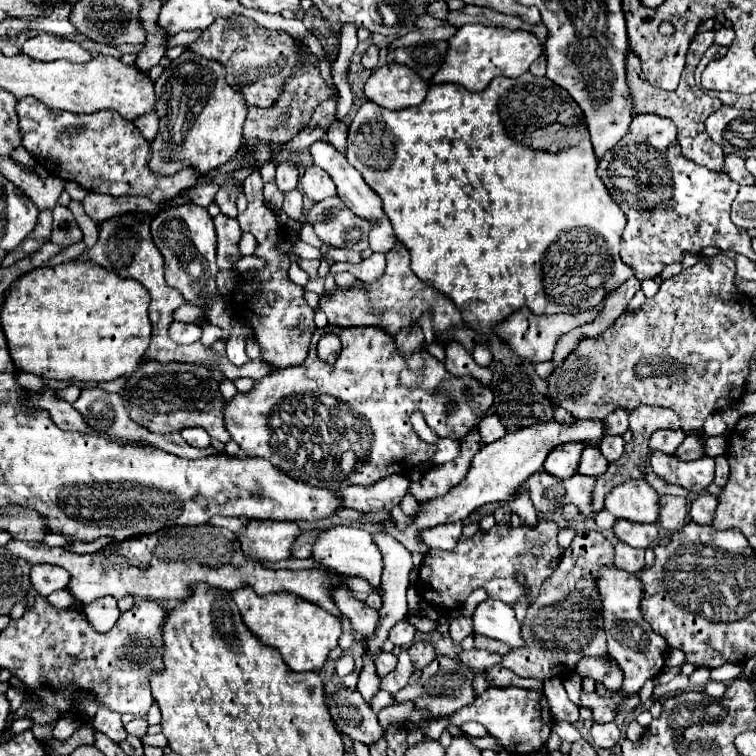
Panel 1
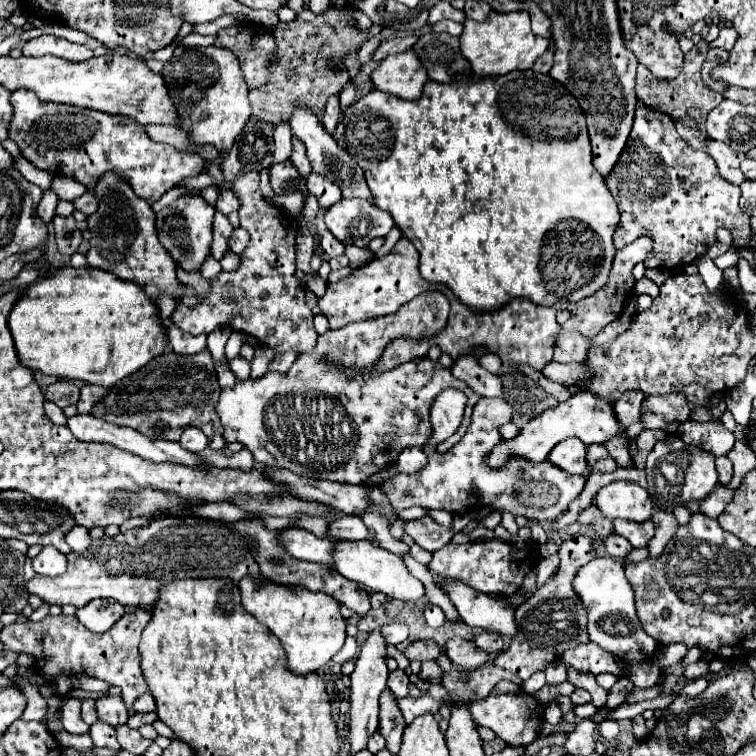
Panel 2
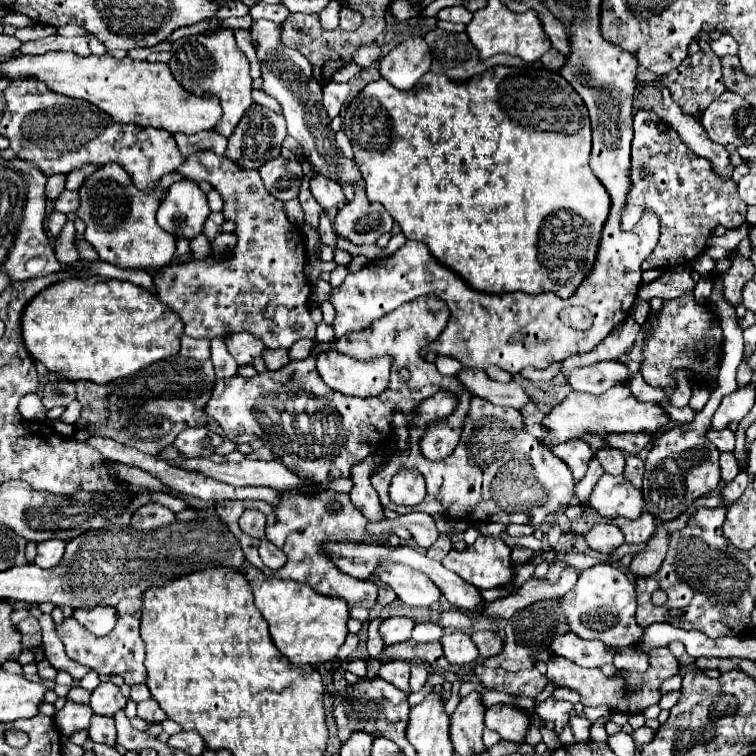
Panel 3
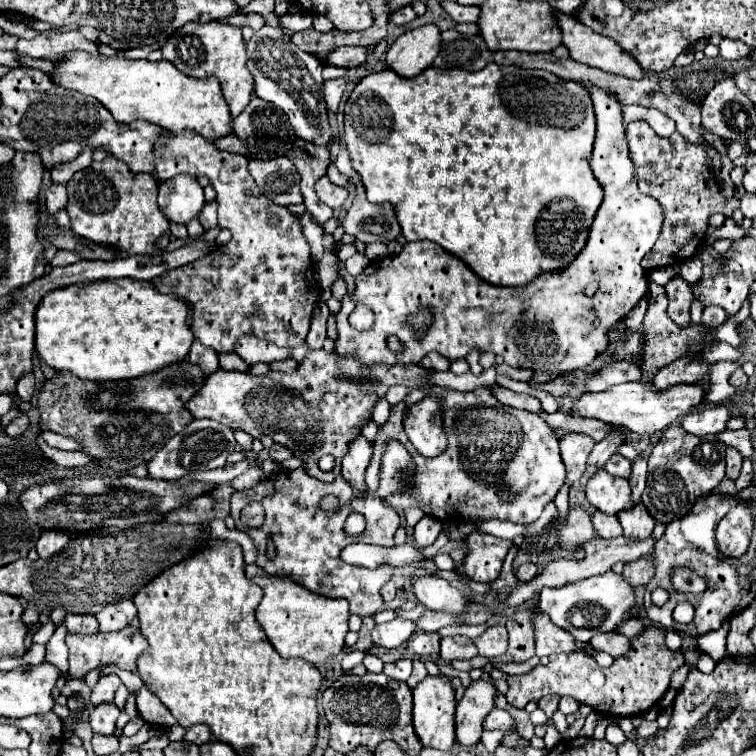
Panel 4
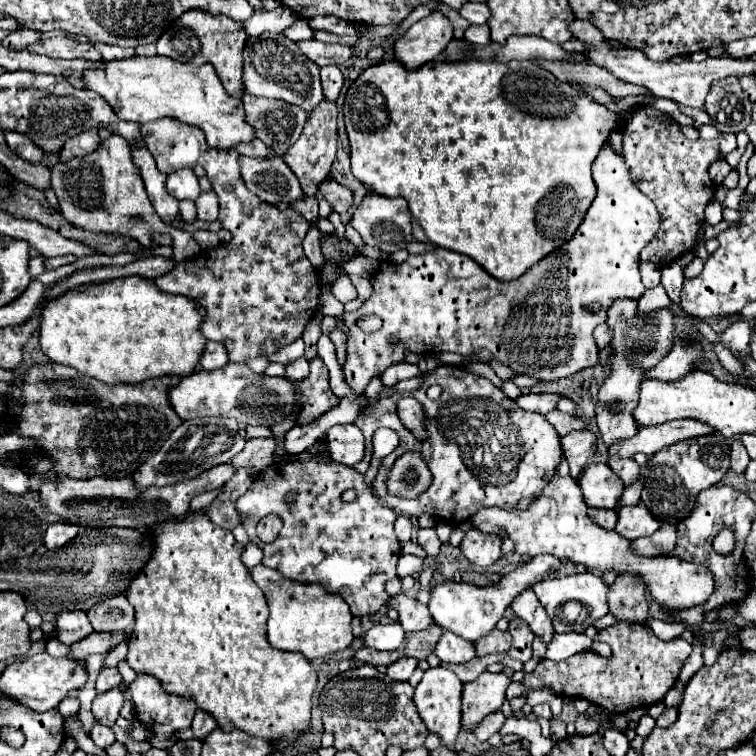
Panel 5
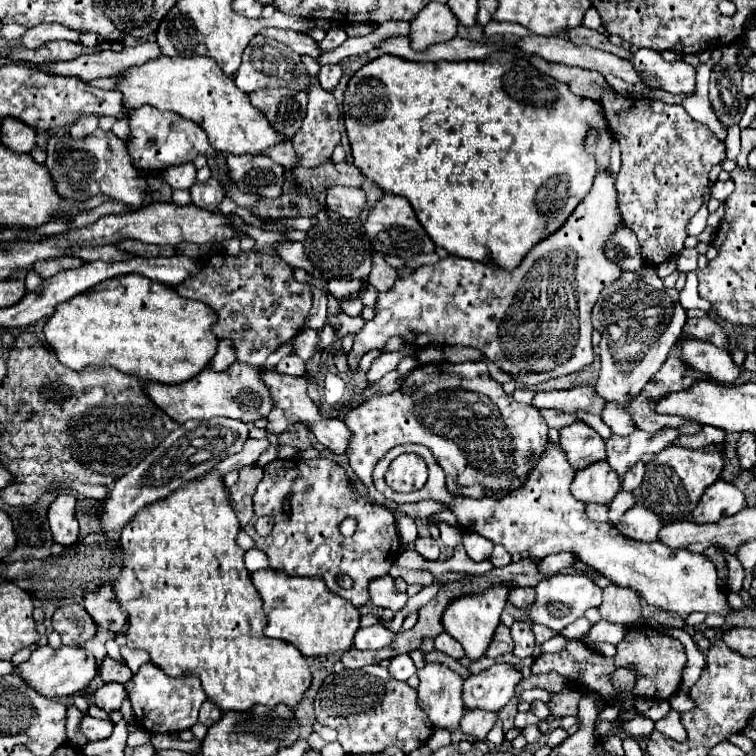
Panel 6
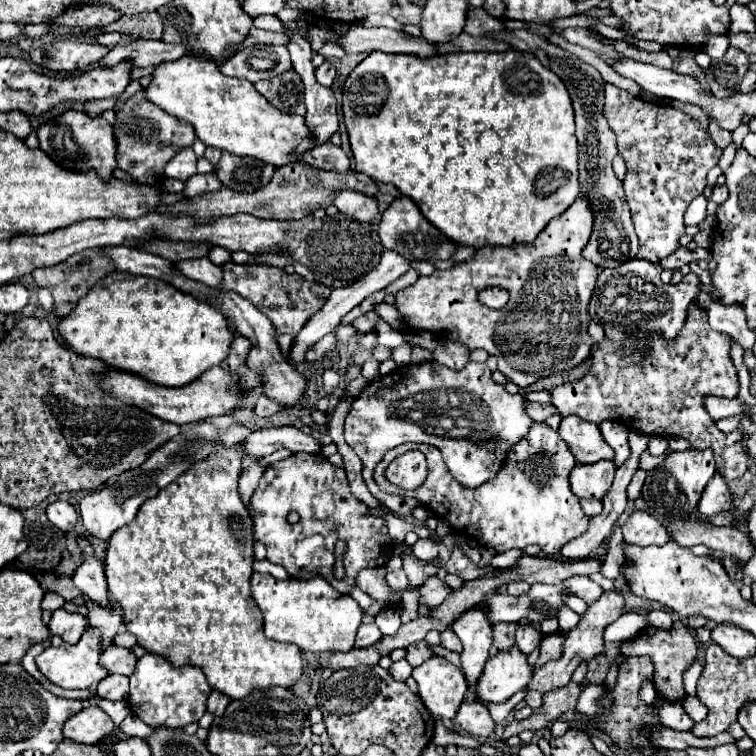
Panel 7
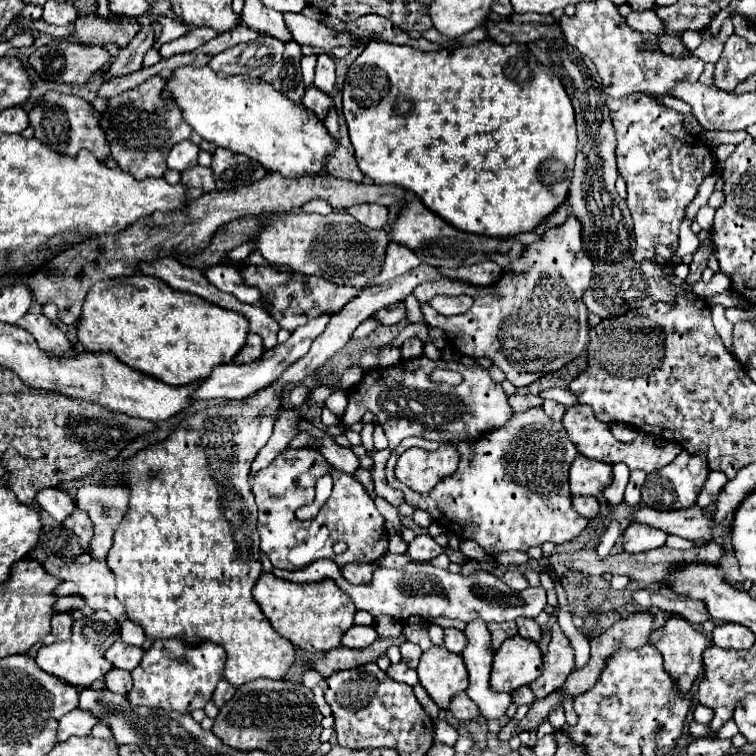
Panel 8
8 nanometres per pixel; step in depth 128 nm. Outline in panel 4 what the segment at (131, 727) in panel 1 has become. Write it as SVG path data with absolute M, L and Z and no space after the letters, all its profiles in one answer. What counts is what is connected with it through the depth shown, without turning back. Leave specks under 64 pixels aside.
M142 686L142 690L136 696L136 706L140 716L148 722L148 724L156 724L156 726L172 726L176 724L174 716L164 708L164 704L158 700L158 696L154 696L146 686Z

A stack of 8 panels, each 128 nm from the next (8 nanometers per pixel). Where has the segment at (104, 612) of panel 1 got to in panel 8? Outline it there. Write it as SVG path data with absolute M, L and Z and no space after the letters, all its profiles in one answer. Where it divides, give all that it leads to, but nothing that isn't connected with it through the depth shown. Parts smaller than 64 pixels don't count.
M68 610L68 612L58 612L52 616L52 634L58 638L58 640L68 640L70 638L70 632L72 632L72 624L74 624L74 616L72 616L74 610Z

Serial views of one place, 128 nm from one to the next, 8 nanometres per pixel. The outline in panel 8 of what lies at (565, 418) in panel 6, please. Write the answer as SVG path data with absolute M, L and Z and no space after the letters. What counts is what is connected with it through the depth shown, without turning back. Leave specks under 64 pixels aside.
M512 394L510 396L510 404L514 412L526 412L530 408L542 406L544 400L540 396L532 396L532 394Z

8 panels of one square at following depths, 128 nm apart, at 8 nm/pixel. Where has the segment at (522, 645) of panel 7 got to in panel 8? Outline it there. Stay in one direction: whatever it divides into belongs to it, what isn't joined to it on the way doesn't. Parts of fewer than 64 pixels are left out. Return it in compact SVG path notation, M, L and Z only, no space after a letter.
M520 618L520 620L516 620L516 624L518 624L518 634L522 638L532 640L532 642L540 642L542 630L540 630L540 626L532 618Z

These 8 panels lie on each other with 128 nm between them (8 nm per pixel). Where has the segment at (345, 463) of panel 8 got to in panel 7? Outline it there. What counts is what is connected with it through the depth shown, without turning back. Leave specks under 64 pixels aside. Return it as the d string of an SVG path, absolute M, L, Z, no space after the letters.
M294 426L254 430L244 440L244 454L250 456L250 458L270 456L278 448L288 448L294 454L296 452L310 452L310 454L314 454L314 452L318 454L320 452L320 444L312 436L300 432Z

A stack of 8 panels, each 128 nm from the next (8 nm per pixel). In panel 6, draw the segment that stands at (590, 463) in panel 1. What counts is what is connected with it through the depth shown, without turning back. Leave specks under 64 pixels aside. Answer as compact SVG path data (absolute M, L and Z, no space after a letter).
M638 462L638 464L634 464L634 466L624 474L624 478L622 478L622 490L632 492L634 488L638 488L640 482L642 482L642 476L644 476L644 464Z

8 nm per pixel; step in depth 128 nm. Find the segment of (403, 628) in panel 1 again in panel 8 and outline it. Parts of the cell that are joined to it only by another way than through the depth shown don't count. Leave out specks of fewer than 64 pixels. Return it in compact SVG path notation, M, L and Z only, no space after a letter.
M352 626L344 638L342 638L342 644L348 646L348 648L366 648L370 646L374 640L378 638L376 630L372 626Z

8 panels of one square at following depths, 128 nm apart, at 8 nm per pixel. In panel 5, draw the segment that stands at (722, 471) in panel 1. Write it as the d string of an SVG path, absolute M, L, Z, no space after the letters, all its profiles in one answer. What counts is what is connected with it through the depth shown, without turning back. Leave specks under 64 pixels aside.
M734 440L732 446L730 446L730 468L738 474L744 472L744 468L748 466L750 458L748 458L748 452L746 448L740 444L740 440Z

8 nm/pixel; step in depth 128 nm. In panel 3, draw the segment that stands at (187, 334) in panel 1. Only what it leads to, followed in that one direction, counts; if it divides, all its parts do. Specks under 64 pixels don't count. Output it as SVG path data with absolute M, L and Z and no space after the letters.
M180 336L180 354L194 358L194 360L208 360L210 358L210 340L196 340L188 336Z

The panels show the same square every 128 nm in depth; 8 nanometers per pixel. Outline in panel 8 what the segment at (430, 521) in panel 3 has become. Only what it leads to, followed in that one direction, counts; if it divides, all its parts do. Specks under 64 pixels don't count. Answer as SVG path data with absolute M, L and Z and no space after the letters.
M416 536L408 544L408 554L412 556L412 560L432 560L442 552L444 552L444 548L440 544L436 544L436 540L432 536Z

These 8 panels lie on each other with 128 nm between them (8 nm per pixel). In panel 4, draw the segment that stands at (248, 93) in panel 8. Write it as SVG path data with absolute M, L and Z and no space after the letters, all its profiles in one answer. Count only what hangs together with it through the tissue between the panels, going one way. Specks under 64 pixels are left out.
M68 52L54 62L50 80L62 88L96 98L120 124L148 120L176 134L182 130L194 130L206 140L216 140L232 132L232 116L228 112L228 104L222 98L218 80L214 76L204 80L184 76L166 60L150 62L130 60L124 56L106 58L100 54L92 56L88 52Z

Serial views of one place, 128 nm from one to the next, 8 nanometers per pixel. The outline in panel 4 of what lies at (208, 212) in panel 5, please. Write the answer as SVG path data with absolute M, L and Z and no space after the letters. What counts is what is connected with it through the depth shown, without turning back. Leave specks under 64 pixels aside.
M210 202L210 204L206 204L206 206L202 208L198 220L200 220L200 224L204 226L204 230L210 230L210 228L214 228L214 226L218 224L218 218L216 218L216 206L218 206L216 202Z

